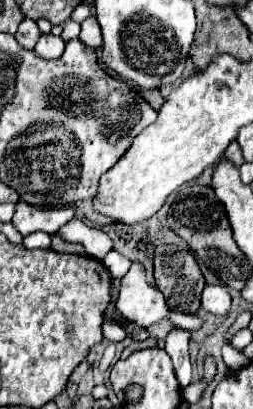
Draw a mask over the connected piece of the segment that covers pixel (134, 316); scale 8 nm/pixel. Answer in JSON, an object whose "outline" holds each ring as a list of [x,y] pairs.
{"outline":[[[133,263],[127,275],[121,279],[117,311],[127,321],[137,323],[141,327],[149,327],[161,319],[169,319],[175,327],[181,329],[195,329],[203,325],[203,321],[195,315],[171,311],[165,303],[163,293],[157,287],[147,285],[145,269],[139,263]]]}

